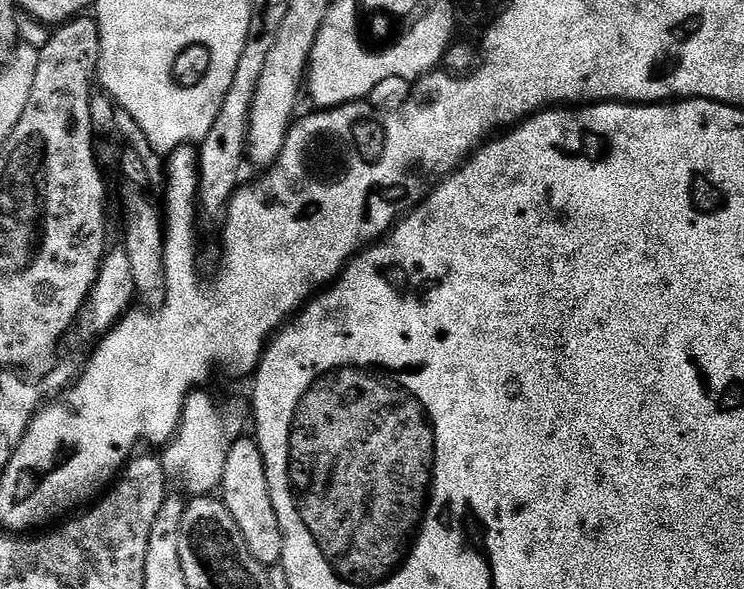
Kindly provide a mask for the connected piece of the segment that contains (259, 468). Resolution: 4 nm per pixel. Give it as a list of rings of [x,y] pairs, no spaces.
[[[239,438],[231,443],[225,464],[222,501],[230,518],[237,523],[238,530],[245,539],[245,546],[253,558],[263,566],[276,566],[281,563],[284,539],[280,533],[280,523],[274,514],[260,448],[255,439],[246,439]]]

